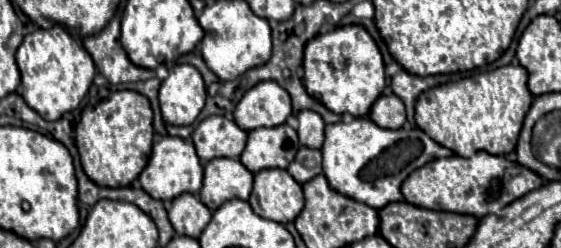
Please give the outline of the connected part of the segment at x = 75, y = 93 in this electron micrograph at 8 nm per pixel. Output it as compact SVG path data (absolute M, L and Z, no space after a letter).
M52 26L48 30L34 30L24 36L16 52L16 64L22 74L22 98L36 110L44 120L58 120L64 112L76 110L94 80L96 66L82 44L78 44L62 26Z

